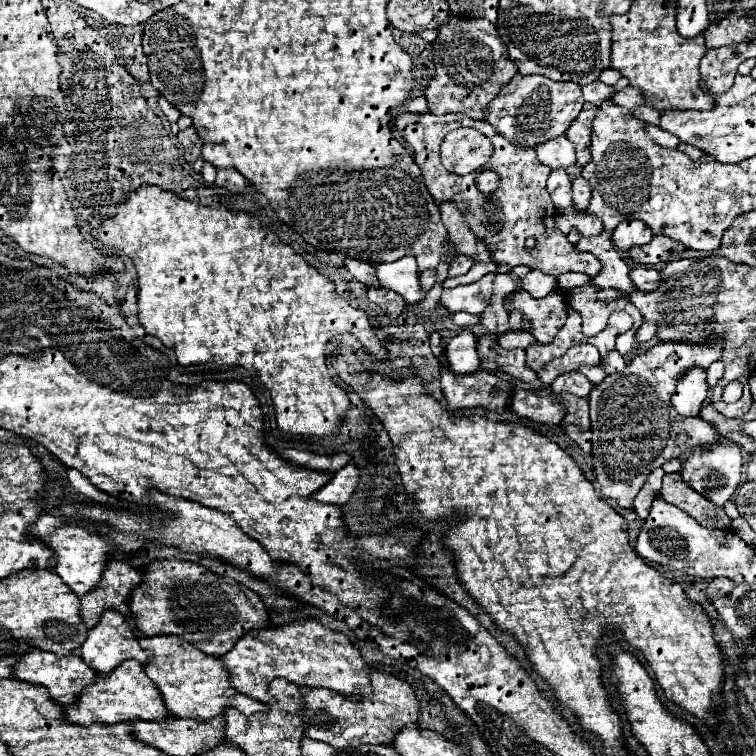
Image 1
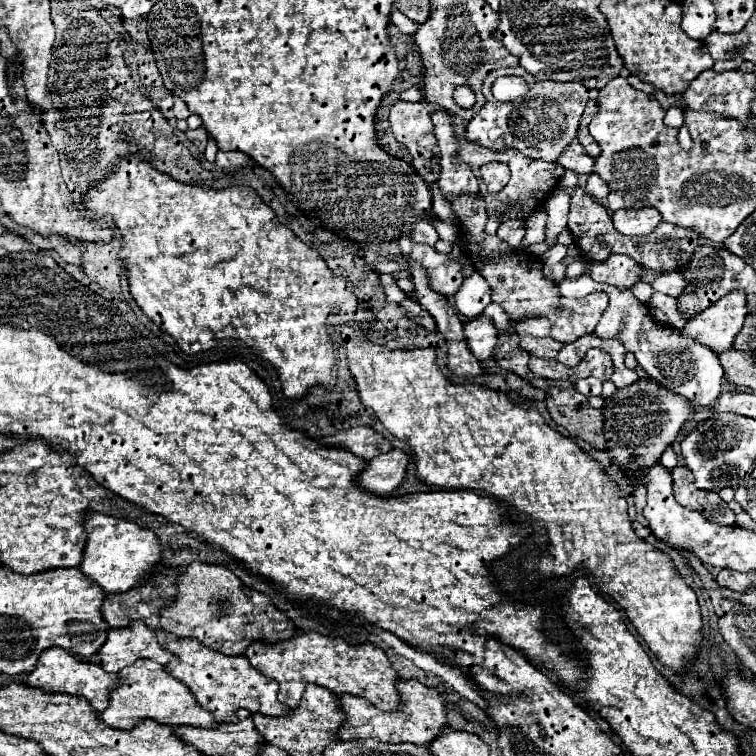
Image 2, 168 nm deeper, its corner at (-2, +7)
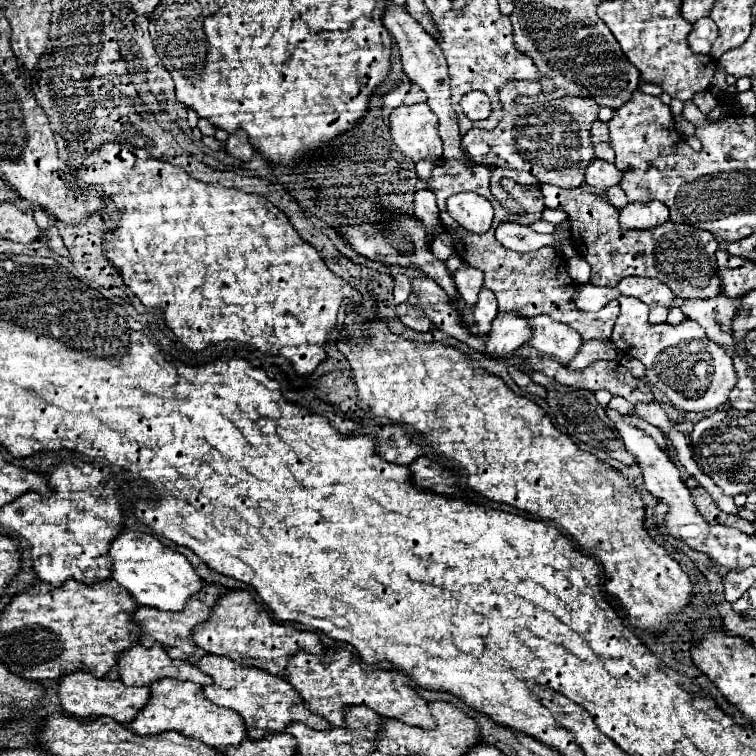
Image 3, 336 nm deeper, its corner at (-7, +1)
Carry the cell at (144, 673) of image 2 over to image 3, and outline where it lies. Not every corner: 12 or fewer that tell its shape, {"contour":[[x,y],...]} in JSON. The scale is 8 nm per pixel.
{"contour":[[162,679],[128,725],[136,735],[178,731],[216,751],[248,733],[192,681]]}

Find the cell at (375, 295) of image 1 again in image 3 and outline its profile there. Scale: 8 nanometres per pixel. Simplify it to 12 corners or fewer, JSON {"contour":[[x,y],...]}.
{"contour":[[408,275],[394,277],[394,299],[404,303],[412,293]]}

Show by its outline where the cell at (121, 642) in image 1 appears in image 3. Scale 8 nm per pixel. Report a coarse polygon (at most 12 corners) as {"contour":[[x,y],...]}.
{"contour":[[136,643],[118,659],[122,683],[148,687],[164,677],[212,683],[158,643]]}

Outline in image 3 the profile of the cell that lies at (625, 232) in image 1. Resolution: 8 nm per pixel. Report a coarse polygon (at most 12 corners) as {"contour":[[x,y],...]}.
{"contour":[[660,201],[630,203],[620,211],[628,229],[658,227],[668,221]]}

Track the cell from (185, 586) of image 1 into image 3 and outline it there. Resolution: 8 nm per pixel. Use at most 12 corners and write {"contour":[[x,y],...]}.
{"contour":[[248,591],[222,595],[192,639],[284,677],[316,633],[274,623]]}

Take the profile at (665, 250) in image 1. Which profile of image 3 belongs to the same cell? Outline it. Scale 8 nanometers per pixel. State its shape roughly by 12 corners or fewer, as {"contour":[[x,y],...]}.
{"contour":[[540,185],[568,213],[592,285],[656,277],[680,299],[722,293],[708,231],[622,229],[578,187]]}

